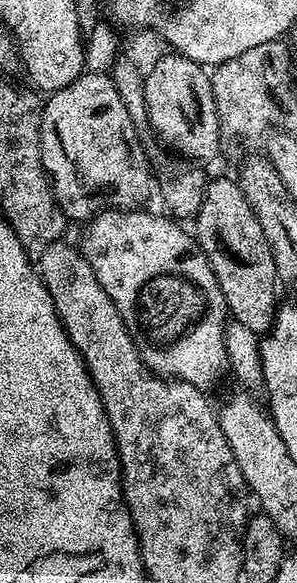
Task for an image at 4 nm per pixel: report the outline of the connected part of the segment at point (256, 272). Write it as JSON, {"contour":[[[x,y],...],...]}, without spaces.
{"contour":[[[227,176],[208,179],[205,198],[201,210],[193,218],[194,224],[195,243],[205,254],[217,278],[217,286],[221,286],[221,294],[225,294],[230,319],[241,322],[258,338],[270,332],[277,311],[273,254],[259,219],[232,177],[231,180]]]}

